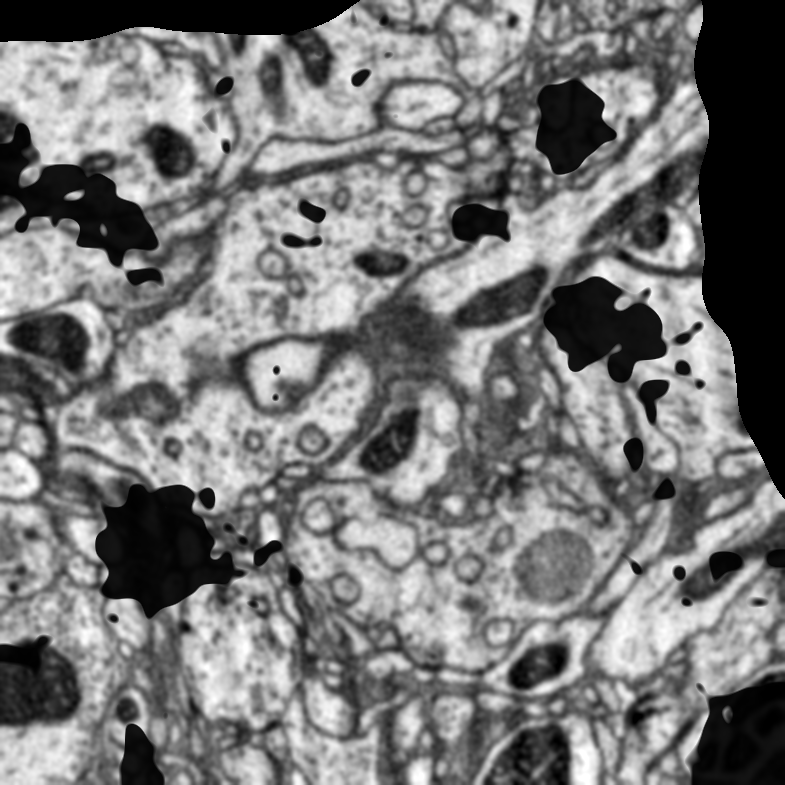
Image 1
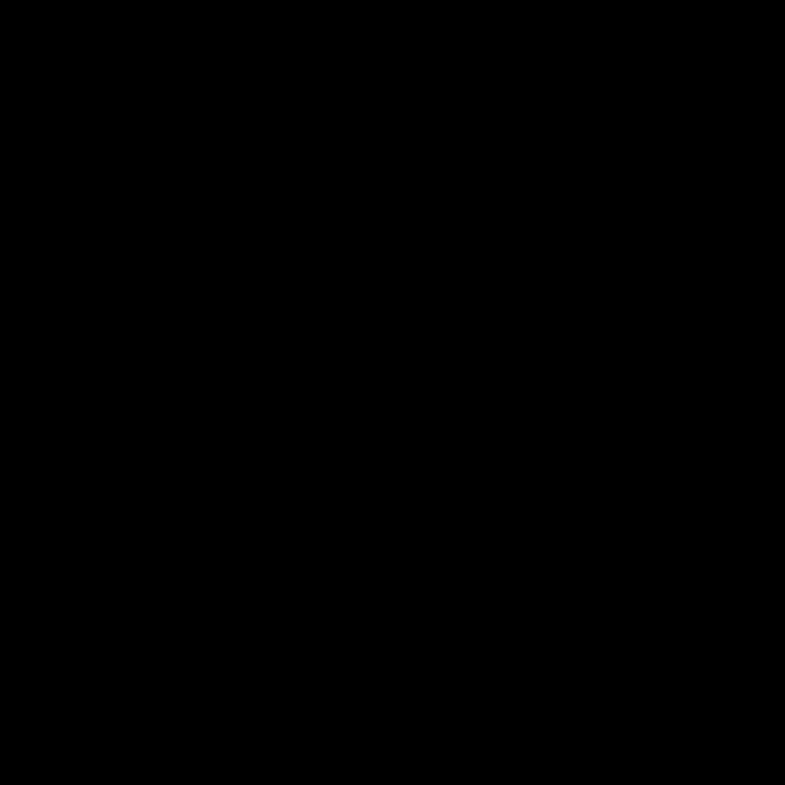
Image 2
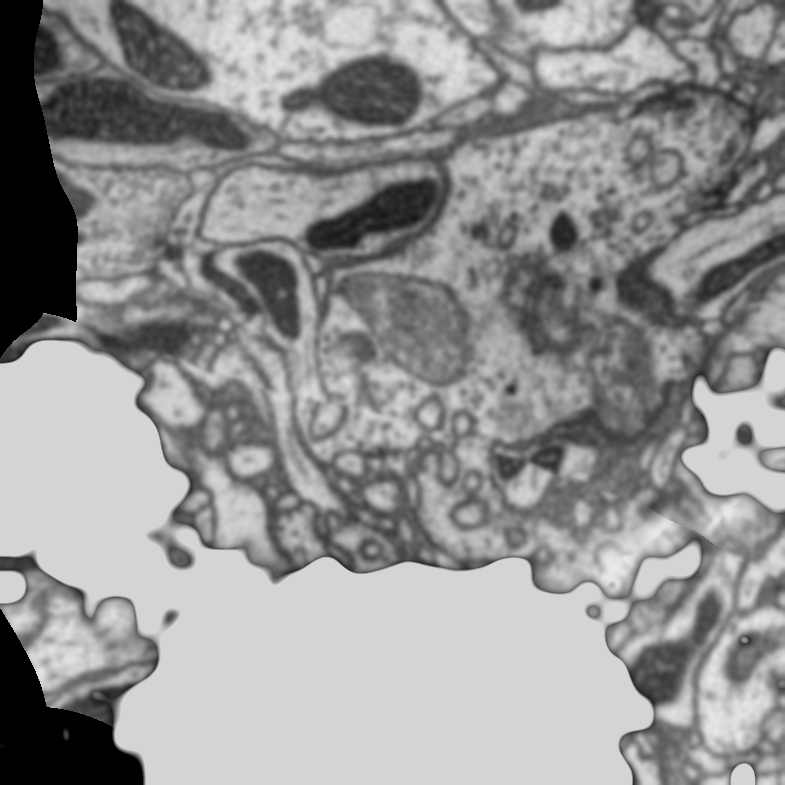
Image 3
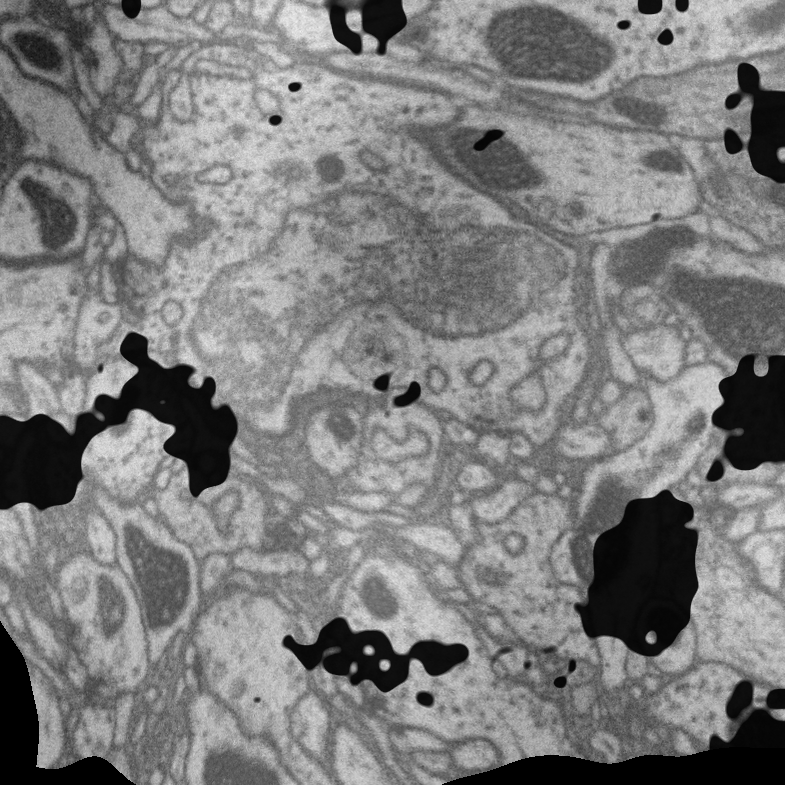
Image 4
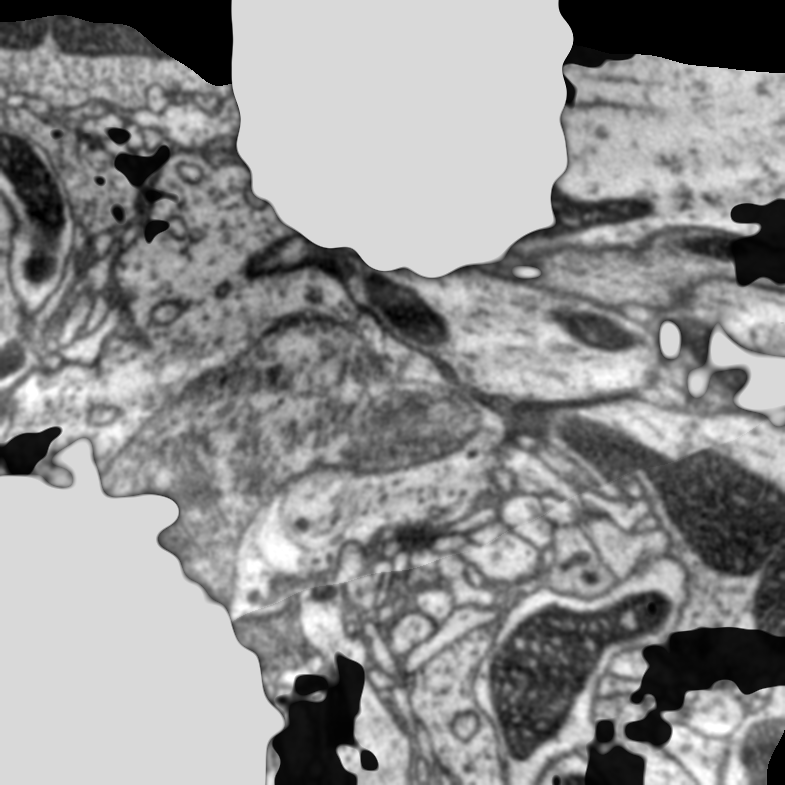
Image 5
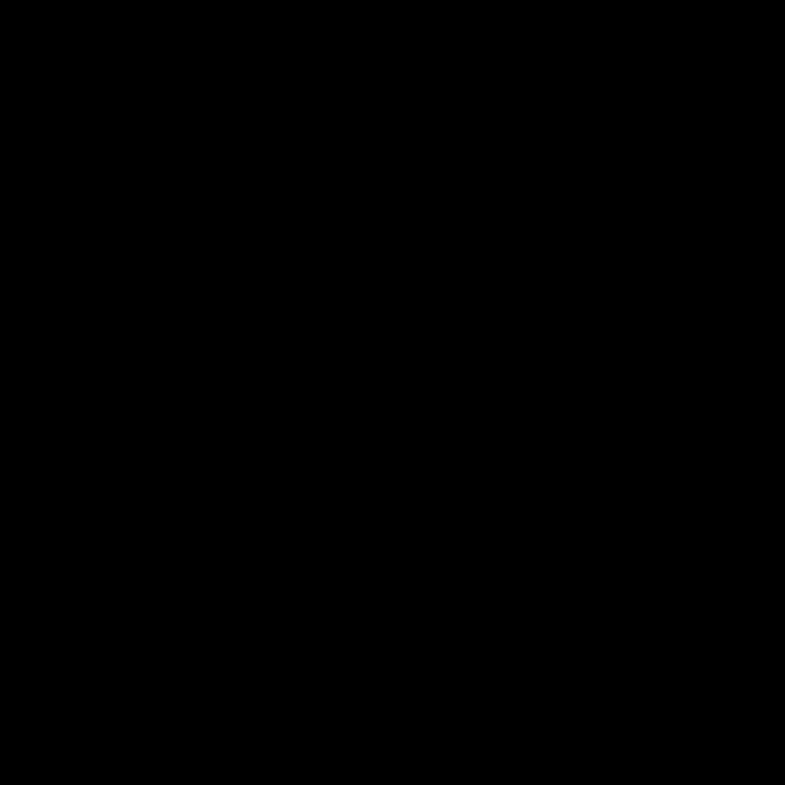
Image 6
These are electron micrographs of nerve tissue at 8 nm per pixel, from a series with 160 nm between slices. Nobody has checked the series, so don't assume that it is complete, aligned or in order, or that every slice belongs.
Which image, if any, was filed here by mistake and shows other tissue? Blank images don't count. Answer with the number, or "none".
none

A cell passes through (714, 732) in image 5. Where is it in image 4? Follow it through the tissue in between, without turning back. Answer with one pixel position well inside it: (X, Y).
(784, 512)

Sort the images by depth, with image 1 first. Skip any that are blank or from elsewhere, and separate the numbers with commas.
1, 3, 4, 5

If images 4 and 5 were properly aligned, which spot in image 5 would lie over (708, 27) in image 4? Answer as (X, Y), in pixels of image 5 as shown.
(698, 207)

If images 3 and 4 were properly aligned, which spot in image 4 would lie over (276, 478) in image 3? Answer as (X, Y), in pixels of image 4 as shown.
(583, 470)

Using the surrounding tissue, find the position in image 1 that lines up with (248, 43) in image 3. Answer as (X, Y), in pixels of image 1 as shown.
(50, 101)

